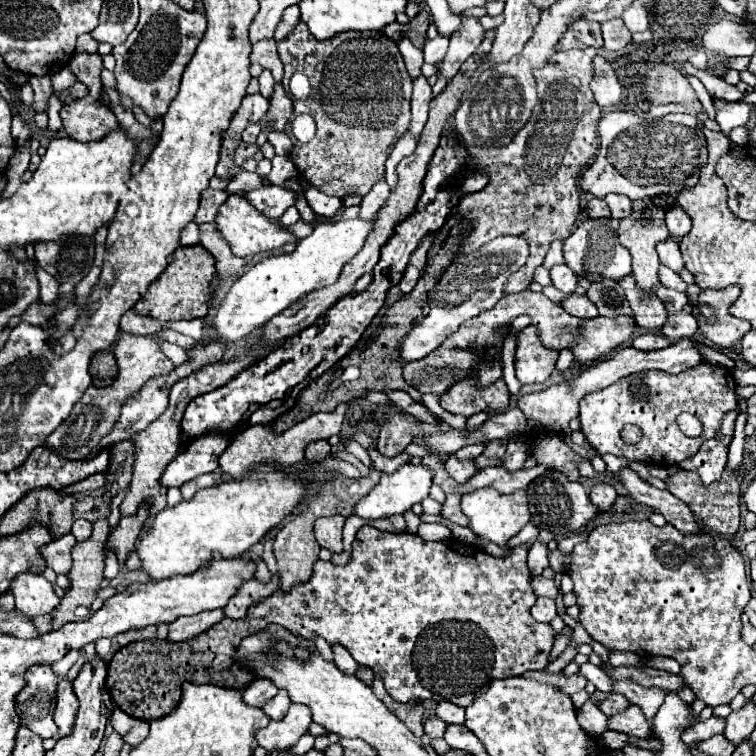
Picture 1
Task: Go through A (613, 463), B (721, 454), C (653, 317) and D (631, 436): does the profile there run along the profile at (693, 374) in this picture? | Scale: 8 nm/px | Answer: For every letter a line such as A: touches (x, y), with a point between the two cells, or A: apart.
A: touches (615, 455)
B: touches (710, 439)
C: apart
D: touches (637, 427)

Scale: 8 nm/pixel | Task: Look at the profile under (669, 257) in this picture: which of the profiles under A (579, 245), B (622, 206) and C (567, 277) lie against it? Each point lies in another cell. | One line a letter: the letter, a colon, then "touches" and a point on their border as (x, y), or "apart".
A: apart
B: apart
C: apart

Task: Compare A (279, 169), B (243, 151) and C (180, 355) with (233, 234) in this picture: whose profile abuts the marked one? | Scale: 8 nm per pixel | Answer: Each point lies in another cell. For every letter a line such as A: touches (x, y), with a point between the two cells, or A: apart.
A: apart
B: apart
C: apart

